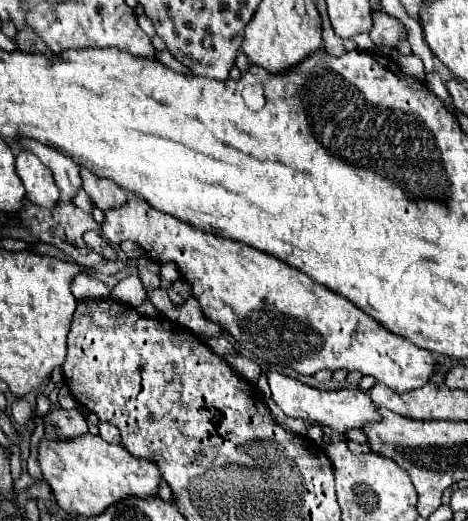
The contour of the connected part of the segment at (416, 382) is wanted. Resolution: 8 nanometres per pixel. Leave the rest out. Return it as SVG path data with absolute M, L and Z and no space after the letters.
M134 194L126 200L126 204L104 210L104 222L100 224L102 236L110 244L120 244L124 240L140 244L146 254L152 260L158 262L174 262L180 270L180 276L192 286L194 298L200 302L204 314L208 320L218 322L218 326L230 334L240 348L254 354L256 358L262 358L270 364L288 366L300 374L316 374L318 370L338 370L344 368L348 372L358 370L362 374L374 376L378 382L390 386L394 392L410 392L414 388L420 388L428 382L428 378L434 374L434 354L426 352L410 340L402 336L394 336L390 330L382 328L376 320L370 320L360 308L356 308L350 300L344 296L328 290L326 286L314 282L300 270L292 268L290 264L264 254L252 246L246 246L242 242L220 238L216 234L206 234L170 214L164 214L150 206L142 196Z

